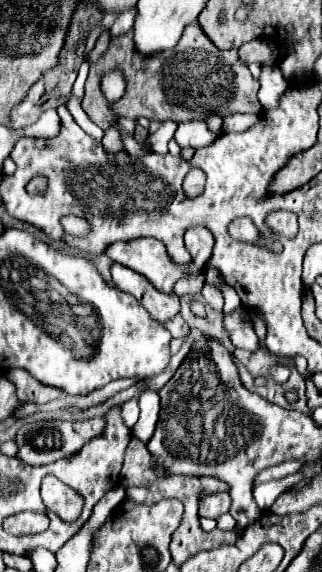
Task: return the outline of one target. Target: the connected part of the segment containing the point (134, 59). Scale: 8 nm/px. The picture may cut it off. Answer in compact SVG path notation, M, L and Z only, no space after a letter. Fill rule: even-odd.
M193 23L193 25L187 25L187 29L175 49L167 49L163 53L157 53L155 57L143 57L135 51L131 31L117 37L117 39L111 39L111 45L105 51L105 55L95 65L91 65L91 71L89 71L89 77L85 83L83 109L91 117L91 121L97 123L101 129L113 127L113 121L117 117L119 119L121 117L131 117L131 119L147 117L149 121L151 119L157 119L157 121L169 119L175 123L179 123L179 121L207 121L211 115L229 117L235 113L261 113L261 105L257 101L257 89L259 89L259 81L255 81L251 77L247 65L237 57L237 49L231 49L231 51L217 49L213 45L213 41L209 41L209 37L203 33L203 29L197 23ZM111 69L119 69L123 73L127 89L119 101L115 101L113 105L107 105L107 99L101 93L101 77L105 73L109 73Z

